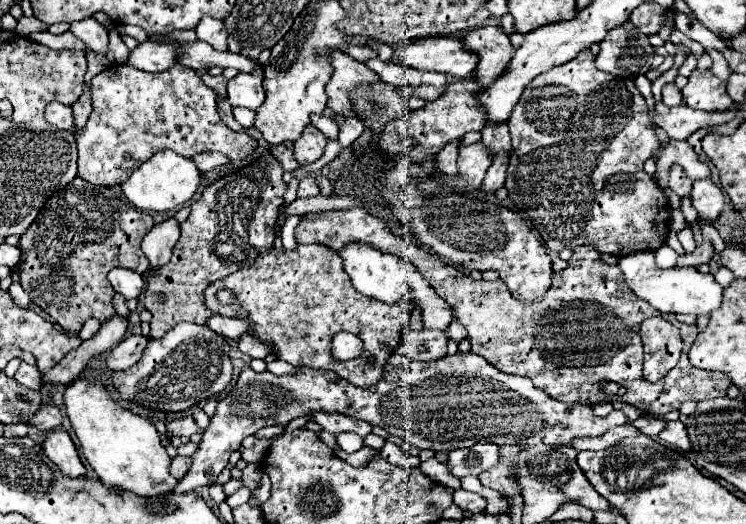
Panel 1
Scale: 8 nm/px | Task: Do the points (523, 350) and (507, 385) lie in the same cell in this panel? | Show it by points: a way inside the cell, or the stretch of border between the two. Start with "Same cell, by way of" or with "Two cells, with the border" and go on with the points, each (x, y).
Two cells, with the border (471, 352), (483, 356), (495, 368), (505, 372), (505, 374), (529, 378), (539, 390), (543, 390), (543, 392), (552, 396), (555, 400), (560, 401)

